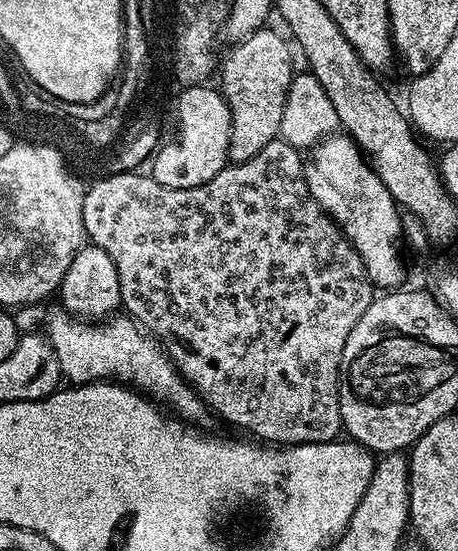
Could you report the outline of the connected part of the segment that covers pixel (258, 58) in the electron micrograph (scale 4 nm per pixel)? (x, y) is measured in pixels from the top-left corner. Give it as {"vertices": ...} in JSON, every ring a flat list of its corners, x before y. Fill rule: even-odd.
{"vertices":[[269,29,254,31,241,43,233,44,229,48,230,56,223,63,221,60,220,90,230,106,230,144,227,151,230,163,243,163,256,157,264,145,279,138,285,99,296,74,296,67,290,60,291,44,287,43]]}

